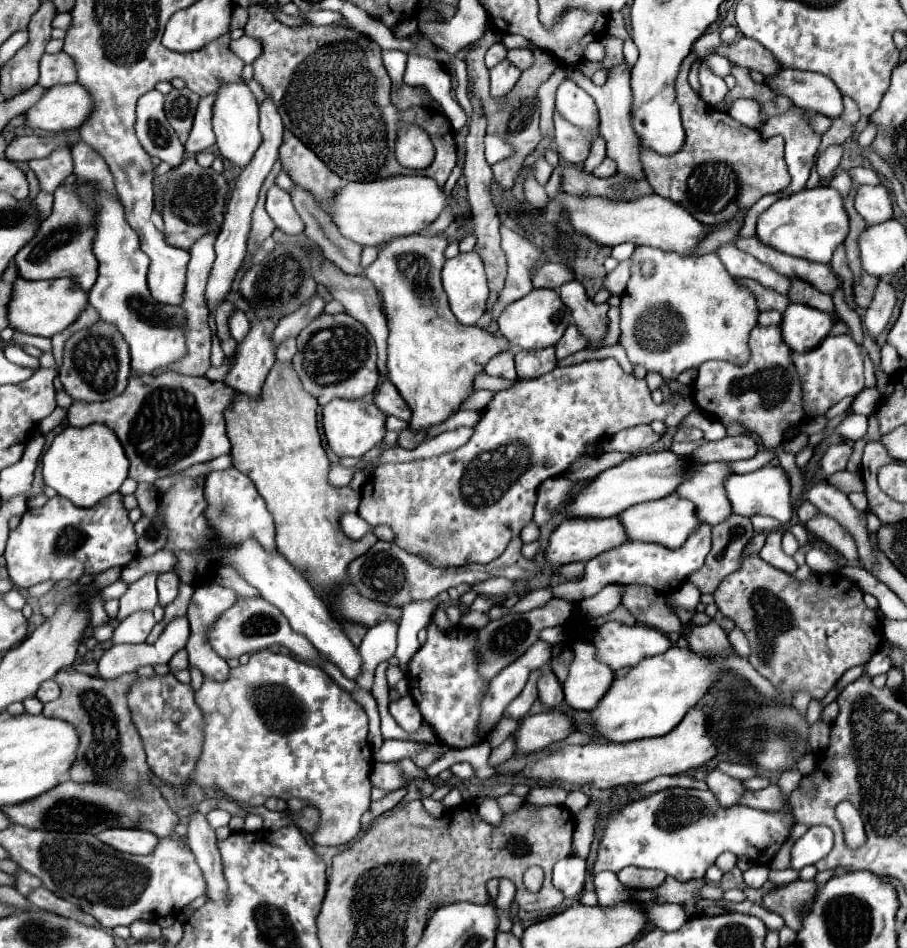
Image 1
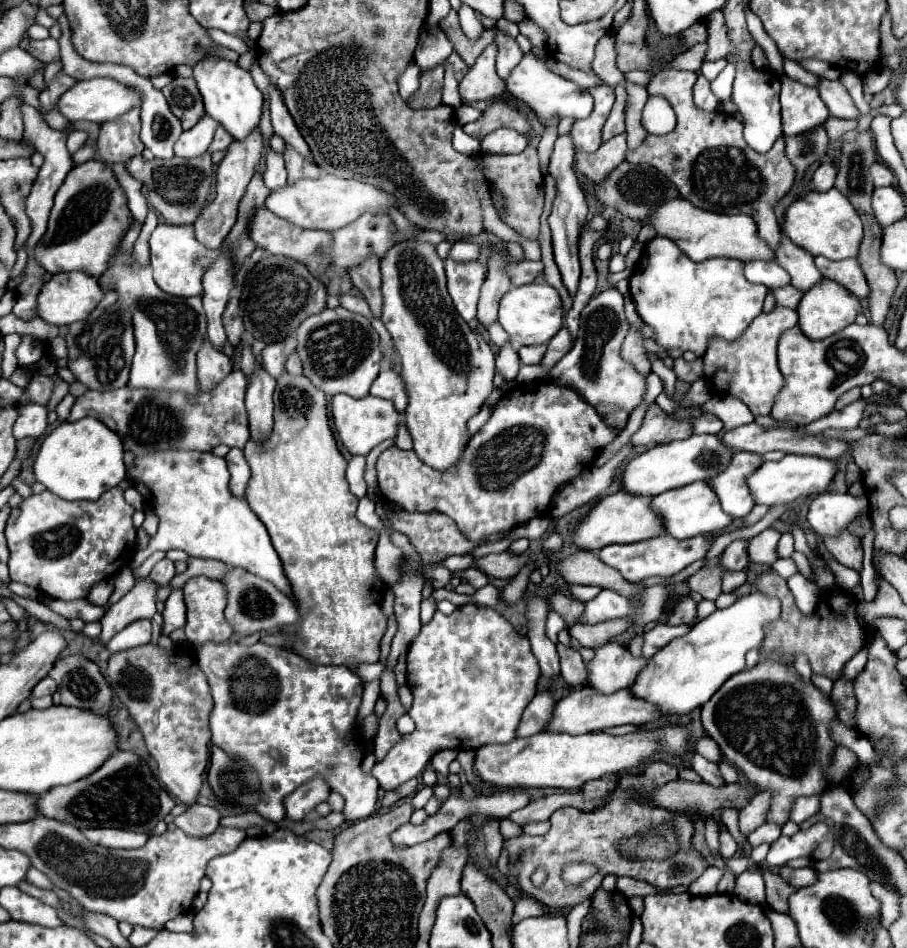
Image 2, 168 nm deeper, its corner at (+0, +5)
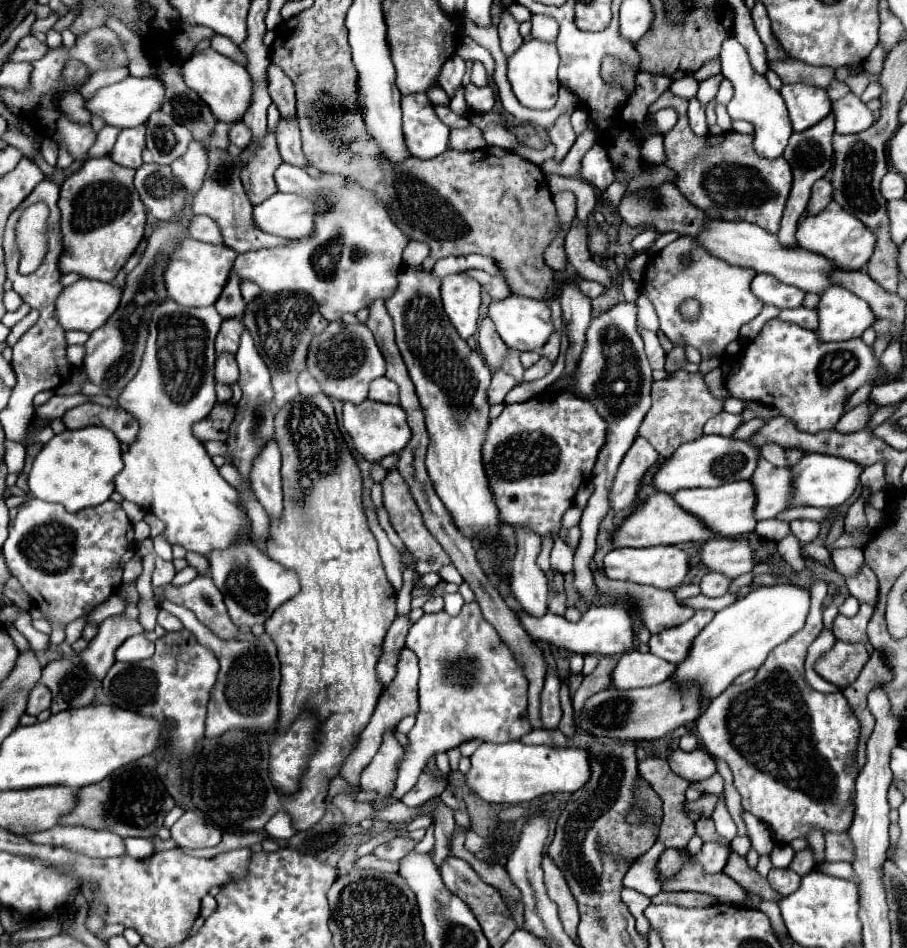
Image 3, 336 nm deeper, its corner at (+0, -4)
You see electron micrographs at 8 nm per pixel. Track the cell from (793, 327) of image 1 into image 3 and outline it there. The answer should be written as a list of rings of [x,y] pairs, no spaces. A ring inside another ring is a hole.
[[[829,287],[825,293],[821,293],[817,311],[817,335],[823,341],[847,341],[861,337],[863,331],[873,327],[877,321],[871,307],[845,287]]]

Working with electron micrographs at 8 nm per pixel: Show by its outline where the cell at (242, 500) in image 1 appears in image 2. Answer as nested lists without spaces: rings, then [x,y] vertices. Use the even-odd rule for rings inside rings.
[[[231,448],[229,456],[225,456],[225,460],[227,460],[229,474],[231,474],[231,480],[229,480],[231,494],[235,498],[245,498],[245,490],[247,490],[247,484],[249,484],[249,478],[251,478],[251,470],[245,462],[243,450]]]

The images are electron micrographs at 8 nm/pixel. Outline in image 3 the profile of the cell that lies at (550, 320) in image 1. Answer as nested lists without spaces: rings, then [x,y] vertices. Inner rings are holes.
[[[509,295],[501,301],[493,301],[489,305],[489,319],[495,323],[499,337],[507,343],[509,349],[513,351],[539,351],[549,335],[553,333],[553,319],[551,319],[551,309],[547,303],[539,303],[537,299],[527,299],[527,297],[517,297]]]

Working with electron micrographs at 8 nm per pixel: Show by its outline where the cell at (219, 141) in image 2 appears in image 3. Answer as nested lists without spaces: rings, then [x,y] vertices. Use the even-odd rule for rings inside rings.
[[[237,121],[229,131],[229,141],[235,143],[239,149],[245,149],[251,143],[251,129],[243,121]]]

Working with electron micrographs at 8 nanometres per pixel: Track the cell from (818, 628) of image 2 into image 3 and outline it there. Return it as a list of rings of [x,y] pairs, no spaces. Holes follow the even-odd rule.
[[[837,641],[833,649],[815,663],[815,671],[825,681],[837,685],[843,691],[859,677],[867,661],[869,661],[869,653],[865,645]]]

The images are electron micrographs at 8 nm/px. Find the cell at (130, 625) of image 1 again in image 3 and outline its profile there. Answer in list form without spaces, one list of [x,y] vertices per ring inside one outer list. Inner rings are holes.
[[[135,635],[119,647],[115,657],[117,661],[141,661],[141,659],[149,659],[153,651],[155,651],[155,645],[147,641],[145,635]]]

